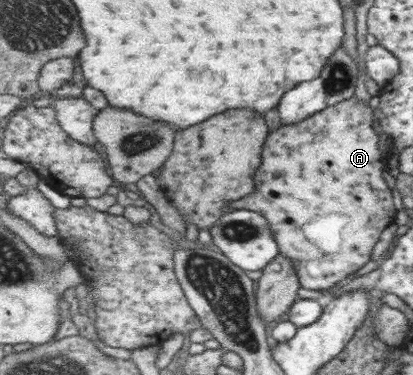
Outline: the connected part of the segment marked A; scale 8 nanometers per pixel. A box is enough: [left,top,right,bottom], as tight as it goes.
[230,96,397,291]

